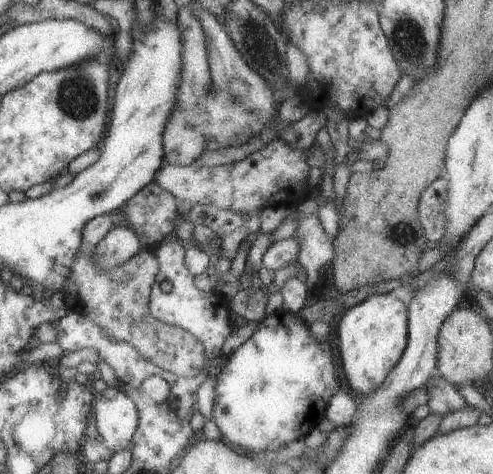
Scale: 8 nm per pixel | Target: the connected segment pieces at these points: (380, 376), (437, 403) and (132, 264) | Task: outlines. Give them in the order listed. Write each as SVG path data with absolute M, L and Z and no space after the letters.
M396 292L372 295L365 301L349 308L339 320L337 326L338 352L343 362L342 368L347 380L346 383L356 394L367 397L370 393L373 393L384 384L390 371L398 364L409 341L408 307L401 299L398 299Z
M434 374L425 386L429 396L430 412L446 416L448 413L464 408L468 403L462 397L458 386L446 380L440 374Z
M83 245L81 252L72 265L69 276L66 279L65 297L67 307L71 311L82 313L85 317L94 321L111 338L111 340L124 340L137 348L137 351L156 367L173 372L181 377L195 377L200 371L207 368L208 362L205 348L191 332L186 329L172 326L154 318L149 310L149 298L151 297L151 286L155 283L159 271L159 260L155 257L154 250L142 248L128 262L111 269L101 269L93 260L91 254L95 246Z

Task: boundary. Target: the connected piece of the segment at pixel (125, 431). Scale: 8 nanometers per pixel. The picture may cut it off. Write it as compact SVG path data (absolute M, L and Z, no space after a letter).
M116 387L94 391L93 397L94 418L103 443L113 453L130 448L140 419L135 402Z

